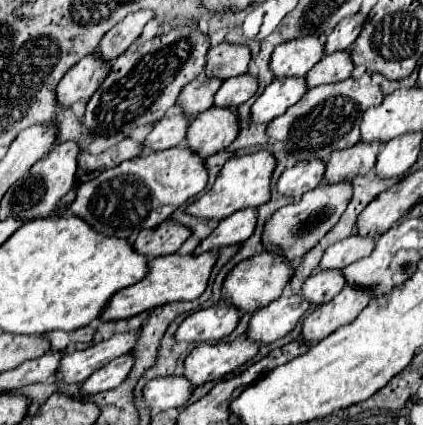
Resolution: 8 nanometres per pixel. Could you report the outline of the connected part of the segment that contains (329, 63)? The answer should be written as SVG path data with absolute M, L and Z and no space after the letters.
M340 51L336 55L326 55L318 61L318 65L314 65L308 75L306 75L306 85L308 89L318 87L318 85L326 85L326 83L336 83L336 81L344 81L350 77L354 65L350 61L350 55Z

